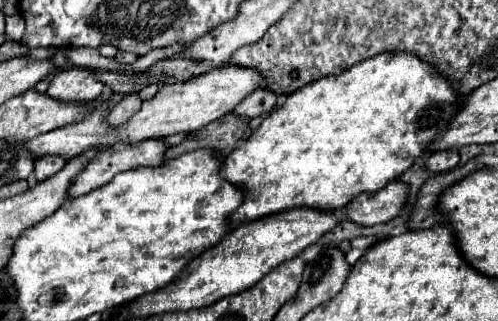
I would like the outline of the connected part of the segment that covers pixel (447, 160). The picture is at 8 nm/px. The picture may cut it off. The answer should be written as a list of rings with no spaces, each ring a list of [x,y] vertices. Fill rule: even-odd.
[[[433,151],[427,161],[425,161],[425,169],[431,173],[447,173],[453,167],[457,167],[459,163],[459,153],[455,151]]]

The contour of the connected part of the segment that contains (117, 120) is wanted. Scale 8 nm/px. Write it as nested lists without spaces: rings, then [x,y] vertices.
[[[127,95],[111,107],[111,111],[107,115],[107,123],[111,123],[113,127],[125,125],[139,111],[139,107],[141,107],[139,95]]]

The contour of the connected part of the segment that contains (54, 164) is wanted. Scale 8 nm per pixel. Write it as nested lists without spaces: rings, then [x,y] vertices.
[[[45,155],[39,157],[35,161],[35,177],[37,179],[45,179],[49,175],[55,175],[55,171],[59,171],[65,165],[65,159],[59,155]]]

